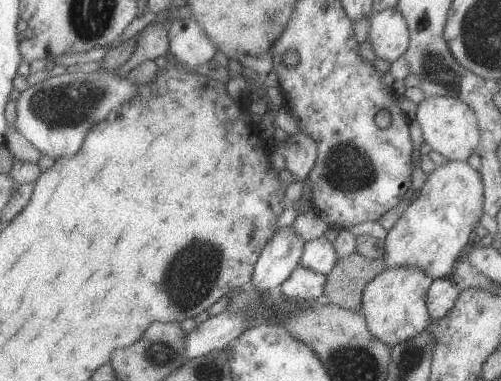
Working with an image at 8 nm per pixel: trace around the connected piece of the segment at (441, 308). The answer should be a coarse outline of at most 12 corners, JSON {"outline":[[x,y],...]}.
{"outline":[[452,278],[434,279],[427,291],[433,320],[444,318],[461,293]]}

